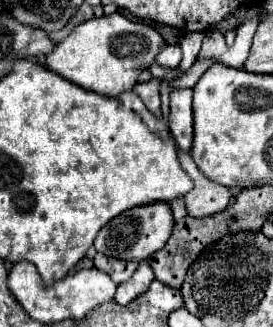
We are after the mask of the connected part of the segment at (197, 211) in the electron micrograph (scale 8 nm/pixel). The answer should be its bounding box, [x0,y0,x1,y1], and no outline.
[178,149,232,217]

